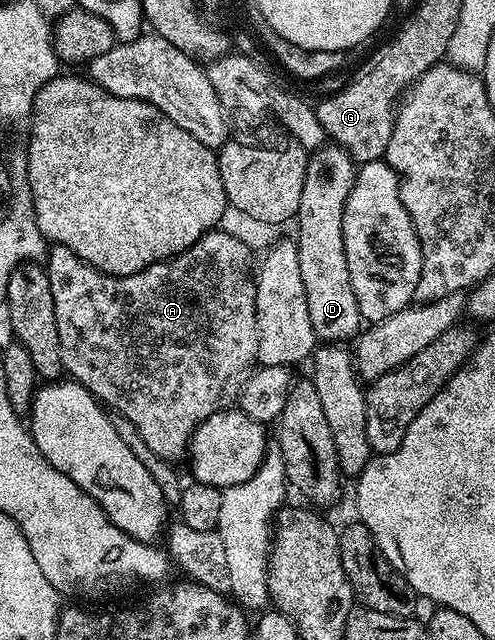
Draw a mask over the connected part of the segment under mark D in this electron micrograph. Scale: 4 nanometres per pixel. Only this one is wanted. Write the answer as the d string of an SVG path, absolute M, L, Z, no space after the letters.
M325 145L315 148L309 154L306 181L302 185L302 201L294 232L298 269L302 272L302 285L306 289L310 325L317 340L324 343L343 344L348 341L344 339L351 340L362 327L358 297L354 297L354 285L350 269L346 265L346 249L342 237L346 197L350 197L357 170L357 164L348 156L346 149Z

